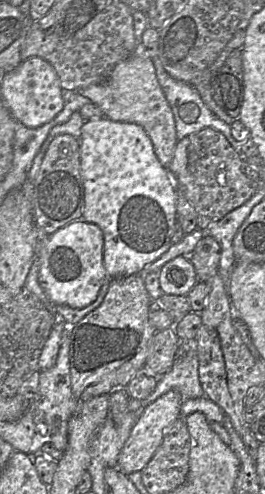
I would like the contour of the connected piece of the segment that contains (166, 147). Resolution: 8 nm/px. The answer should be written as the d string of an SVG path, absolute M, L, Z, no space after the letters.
M137 43L133 54L128 59L115 66L106 81L81 90L73 91L78 91L82 96L88 98L91 103L99 106L104 113L104 117L116 122L135 123L140 125L149 136L160 163L164 167L170 164L176 144L179 141L176 135L175 119L172 109L158 82L153 60L148 57L141 43Z

